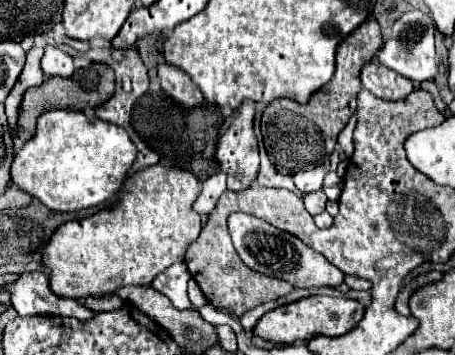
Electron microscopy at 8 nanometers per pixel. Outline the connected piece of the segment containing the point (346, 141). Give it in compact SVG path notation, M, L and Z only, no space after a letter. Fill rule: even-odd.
M351 116L349 118L349 122L347 122L347 126L341 130L341 134L339 134L339 146L343 148L343 152L345 152L345 156L347 158L351 158L353 156L353 128L355 128L355 116Z

